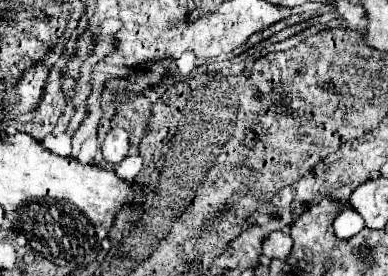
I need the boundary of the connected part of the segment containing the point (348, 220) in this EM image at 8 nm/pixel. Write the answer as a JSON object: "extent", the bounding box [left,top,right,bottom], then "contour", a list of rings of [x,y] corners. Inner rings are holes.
{"extent":[334,202,364,238],"contour":[[[348,202],[342,204],[342,210],[334,220],[334,230],[336,230],[338,238],[352,238],[362,228],[364,228],[364,220],[360,218],[360,214],[354,214],[354,208]]]}

